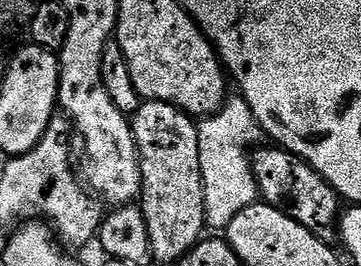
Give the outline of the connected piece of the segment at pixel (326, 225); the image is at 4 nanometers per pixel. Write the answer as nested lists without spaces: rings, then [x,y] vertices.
[[[263,146],[253,149],[250,154],[252,170],[256,173],[256,184],[263,201],[276,210],[287,212],[294,221],[313,231],[322,241],[331,243],[342,213],[342,199],[336,189],[313,166],[295,154],[283,148]]]

